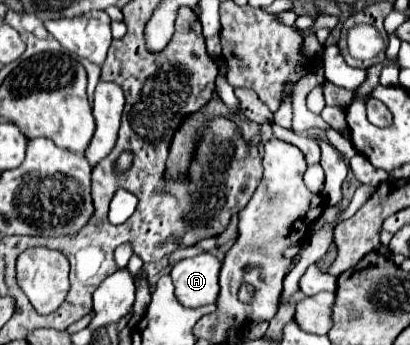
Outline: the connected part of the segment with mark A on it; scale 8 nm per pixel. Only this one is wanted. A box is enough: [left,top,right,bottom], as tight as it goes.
[171,253,221,307]

